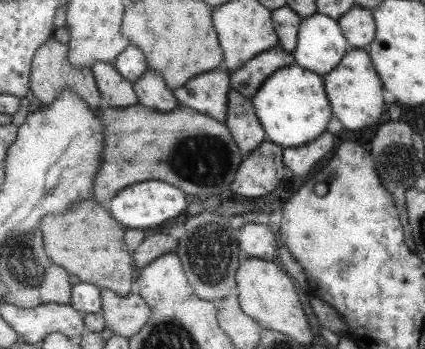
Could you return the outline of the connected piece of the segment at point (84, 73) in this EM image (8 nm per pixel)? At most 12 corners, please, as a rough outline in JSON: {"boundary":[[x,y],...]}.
{"boundary":[[53,37],[33,59],[31,91],[46,106],[64,90],[102,107],[90,66]]}

